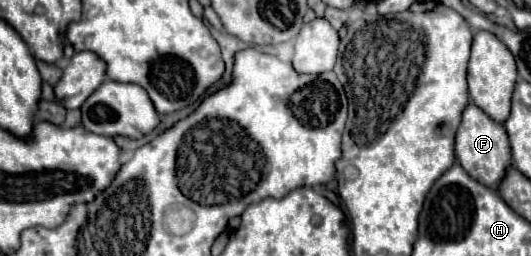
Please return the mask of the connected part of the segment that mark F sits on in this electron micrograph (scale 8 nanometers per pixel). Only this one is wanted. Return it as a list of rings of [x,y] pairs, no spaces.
[[[468,103],[464,113],[462,113],[462,121],[460,121],[460,127],[456,131],[454,149],[456,149],[458,163],[468,171],[468,175],[472,175],[476,181],[480,181],[492,189],[498,187],[506,167],[512,163],[510,143],[508,143],[508,135],[504,131],[504,127],[500,123],[496,123],[494,119],[490,119],[474,103]]]

